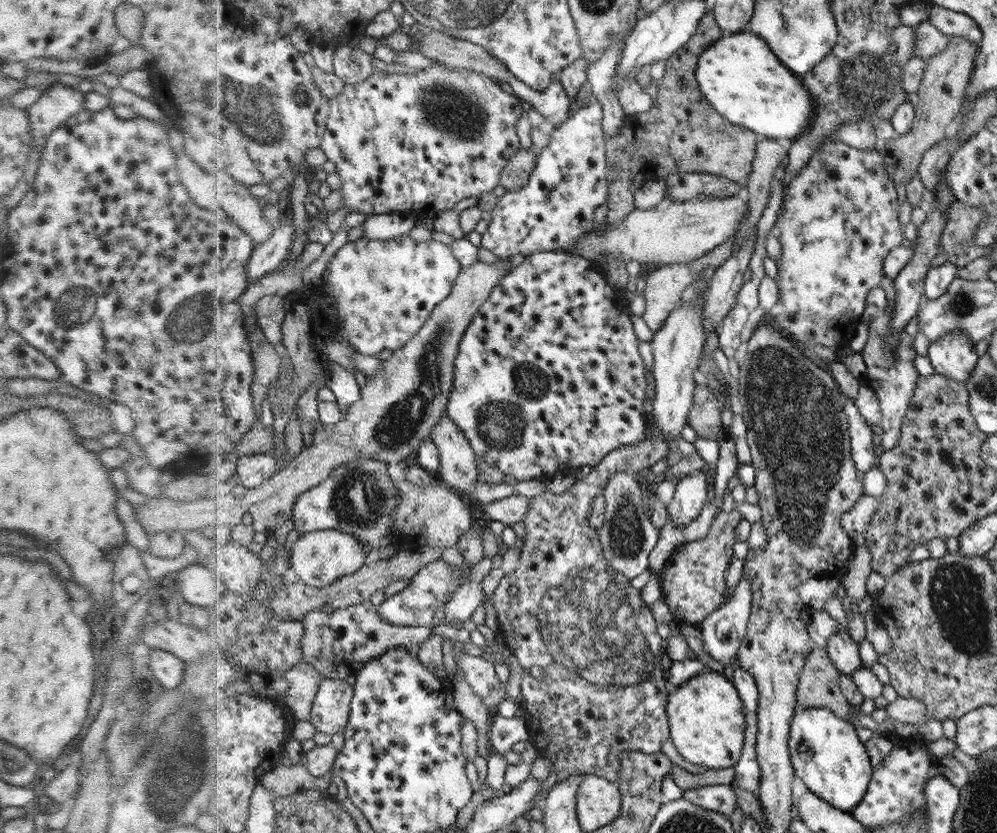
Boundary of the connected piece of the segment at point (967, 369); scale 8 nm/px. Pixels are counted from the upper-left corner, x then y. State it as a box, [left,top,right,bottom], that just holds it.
[927,329,979,381]

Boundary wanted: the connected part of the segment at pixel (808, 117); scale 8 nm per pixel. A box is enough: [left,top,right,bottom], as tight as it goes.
[695,30,815,142]

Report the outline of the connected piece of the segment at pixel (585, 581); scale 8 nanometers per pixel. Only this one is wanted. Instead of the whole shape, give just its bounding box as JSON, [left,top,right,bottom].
[491,420,670,783]

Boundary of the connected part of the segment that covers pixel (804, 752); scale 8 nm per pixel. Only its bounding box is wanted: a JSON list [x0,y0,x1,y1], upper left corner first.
[790,708,874,813]

